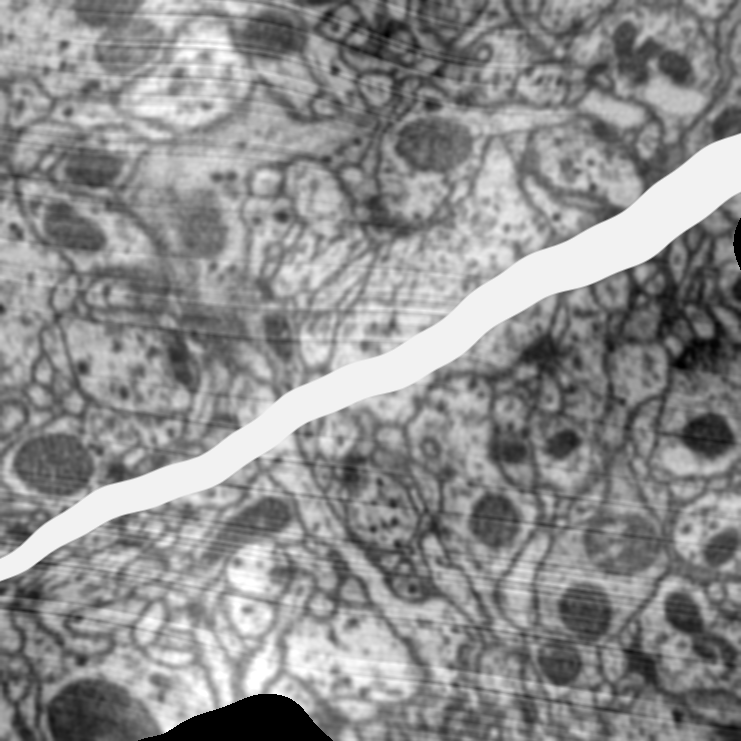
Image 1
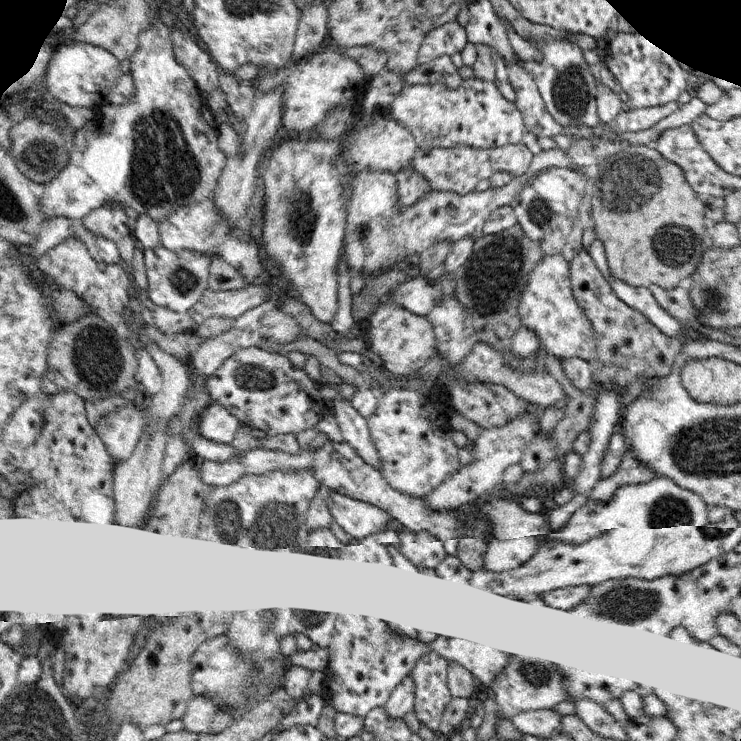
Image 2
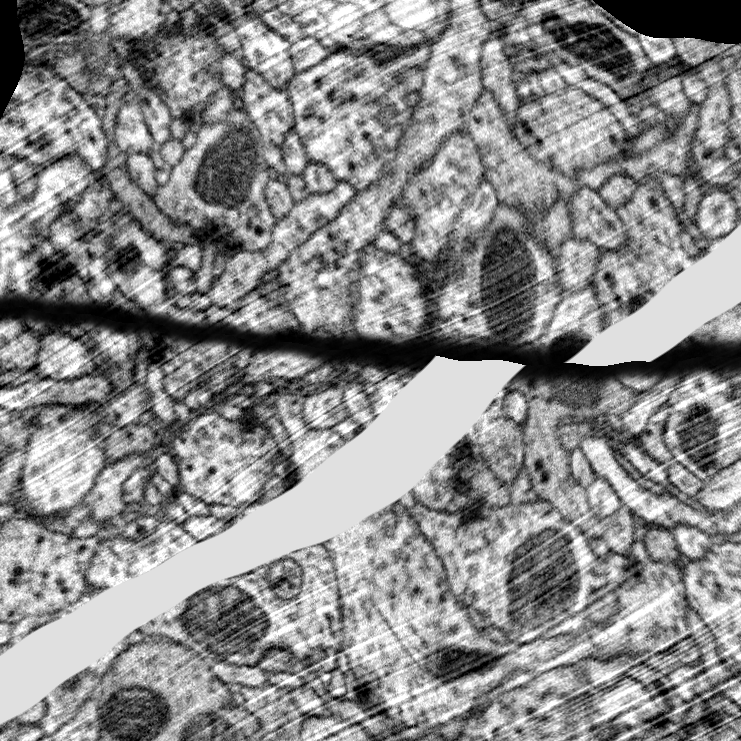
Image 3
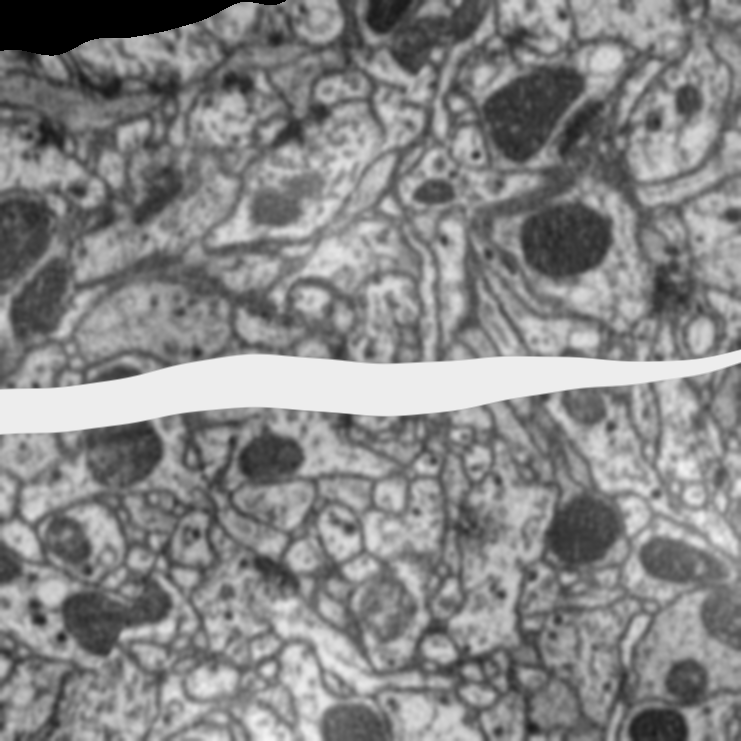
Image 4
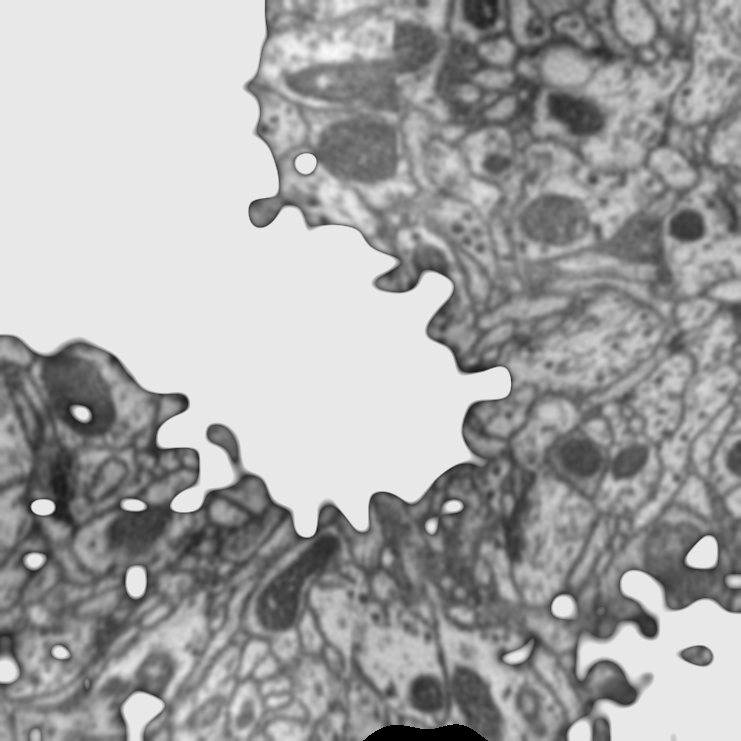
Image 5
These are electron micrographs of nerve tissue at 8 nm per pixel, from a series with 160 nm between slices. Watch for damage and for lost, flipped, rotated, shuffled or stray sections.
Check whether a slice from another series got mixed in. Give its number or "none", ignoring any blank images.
none

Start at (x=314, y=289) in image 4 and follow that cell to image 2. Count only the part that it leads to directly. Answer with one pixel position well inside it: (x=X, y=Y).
(x=219, y=425)

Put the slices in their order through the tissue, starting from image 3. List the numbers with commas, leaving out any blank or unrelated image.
3, 1, 5, 2, 4

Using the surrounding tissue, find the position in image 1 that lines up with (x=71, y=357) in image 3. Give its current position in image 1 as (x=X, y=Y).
(x=297, y=649)

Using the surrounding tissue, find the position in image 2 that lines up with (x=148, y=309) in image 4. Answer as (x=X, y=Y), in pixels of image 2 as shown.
(x=168, y=630)

